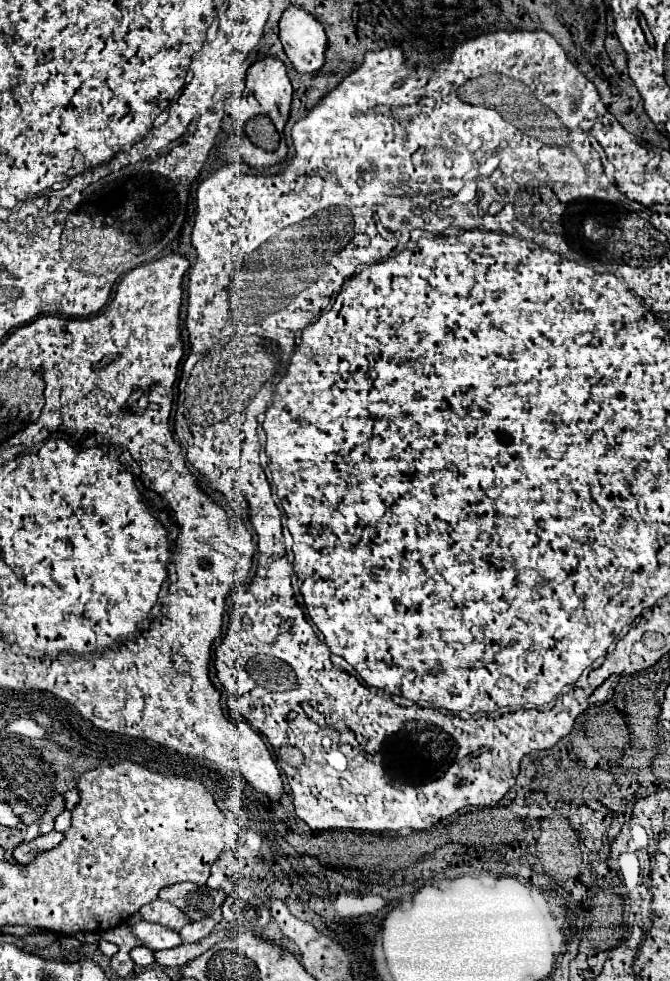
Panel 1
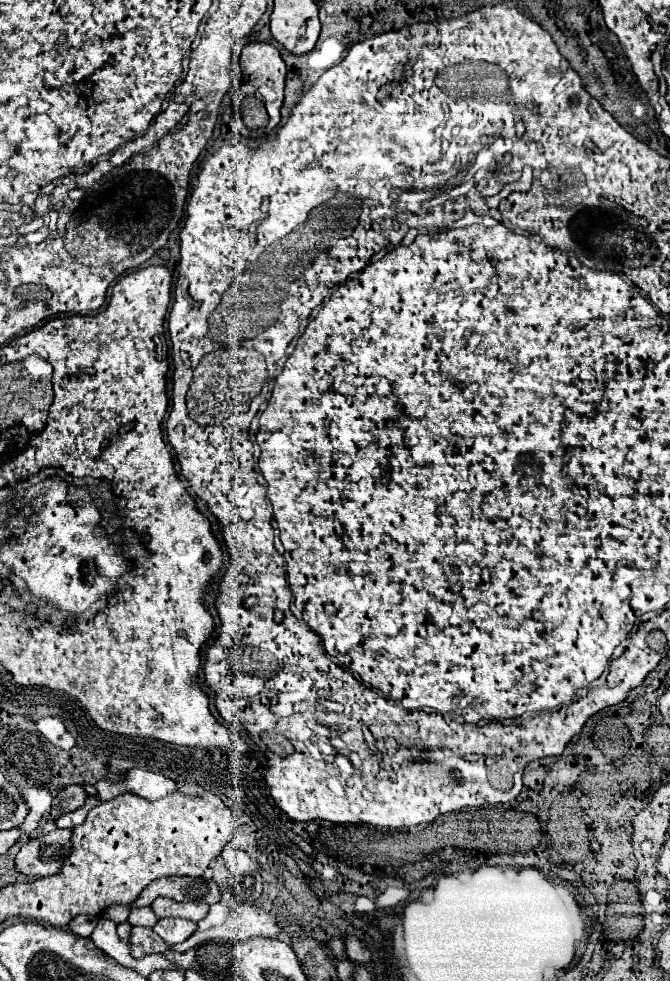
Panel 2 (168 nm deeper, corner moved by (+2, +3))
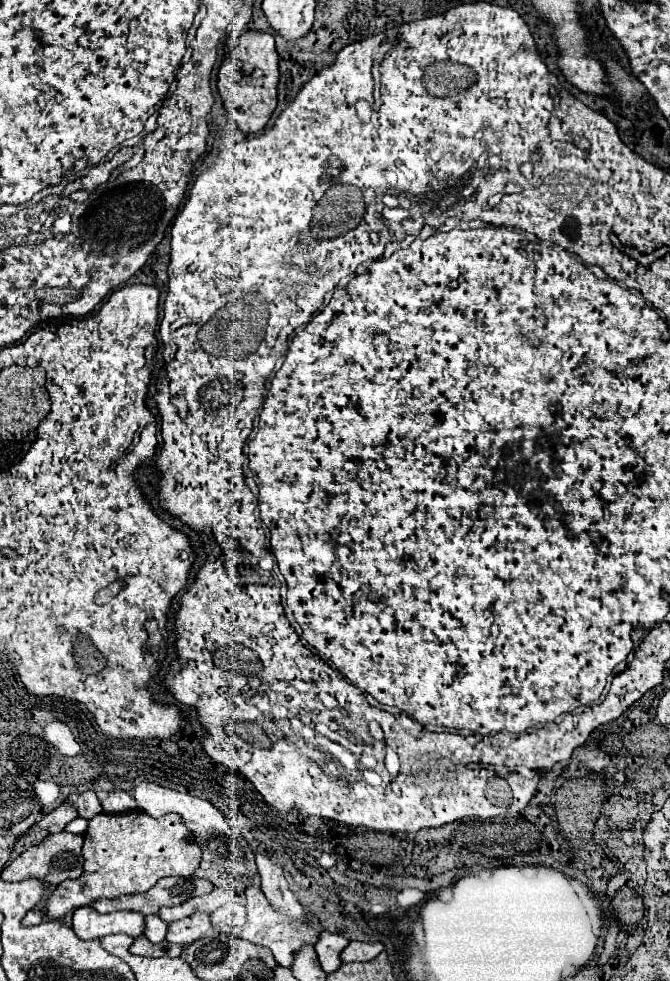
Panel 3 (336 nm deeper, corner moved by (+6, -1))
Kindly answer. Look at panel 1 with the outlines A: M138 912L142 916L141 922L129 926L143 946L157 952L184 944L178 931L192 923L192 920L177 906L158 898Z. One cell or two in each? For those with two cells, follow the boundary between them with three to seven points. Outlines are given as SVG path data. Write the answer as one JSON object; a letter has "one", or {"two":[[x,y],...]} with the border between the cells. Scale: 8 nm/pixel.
{"A":{"two":[[142,920],[159,922],[177,931]]}}

